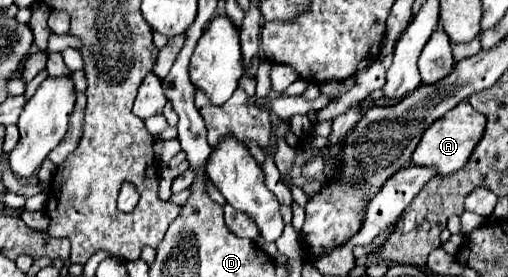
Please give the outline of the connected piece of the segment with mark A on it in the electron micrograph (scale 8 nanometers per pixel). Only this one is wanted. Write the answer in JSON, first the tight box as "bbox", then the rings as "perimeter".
{"bbox":[411,101,485,175],"perimeter":[[[463,101],[455,109],[445,113],[441,119],[437,119],[423,133],[411,161],[413,161],[413,165],[435,167],[439,171],[439,175],[451,175],[457,169],[465,167],[473,149],[477,147],[477,141],[483,137],[483,131],[485,131],[485,117],[481,113],[477,113],[467,101]]]}

